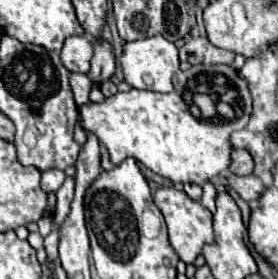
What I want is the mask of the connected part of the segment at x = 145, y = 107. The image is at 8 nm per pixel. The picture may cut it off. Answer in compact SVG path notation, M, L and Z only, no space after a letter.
M198 65L188 71L180 71L174 79L174 91L166 95L156 91L130 89L128 93L116 93L102 103L82 105L78 109L82 127L98 135L100 143L108 149L112 163L116 165L132 155L142 165L162 177L172 179L174 183L204 185L208 179L230 167L230 135L248 123L253 99L246 80L234 77L234 85L238 85L238 97L242 97L244 105L242 115L238 113L234 121L198 121L198 117L186 109L186 99L182 97L182 89L186 89L186 81L190 81L194 73L198 73Z

